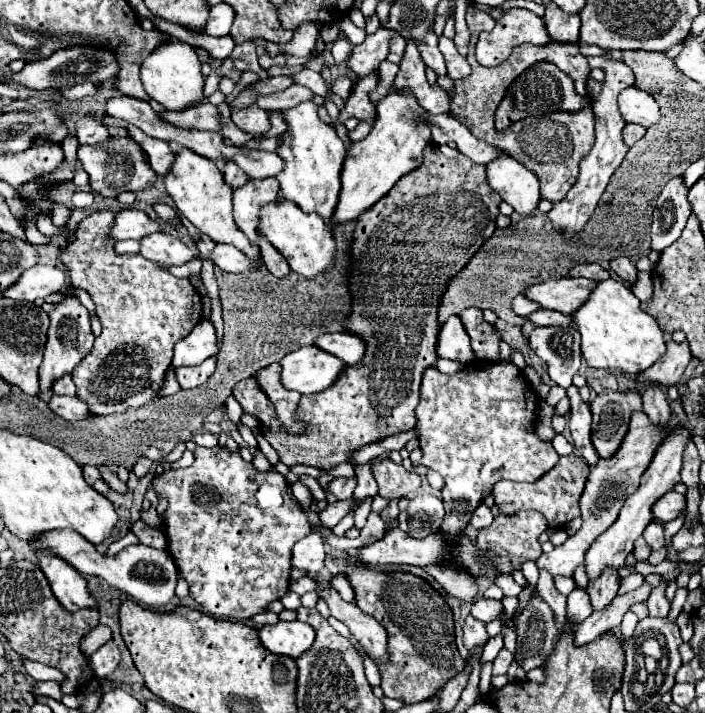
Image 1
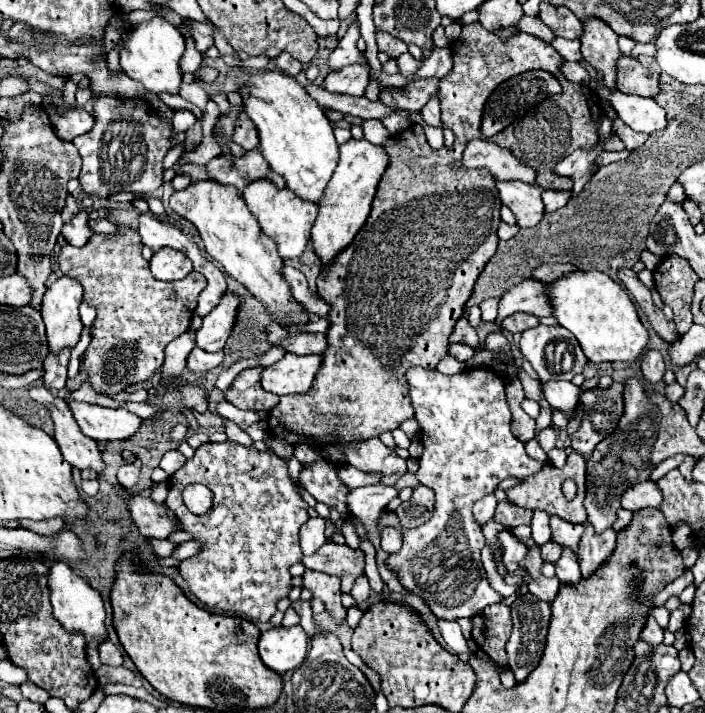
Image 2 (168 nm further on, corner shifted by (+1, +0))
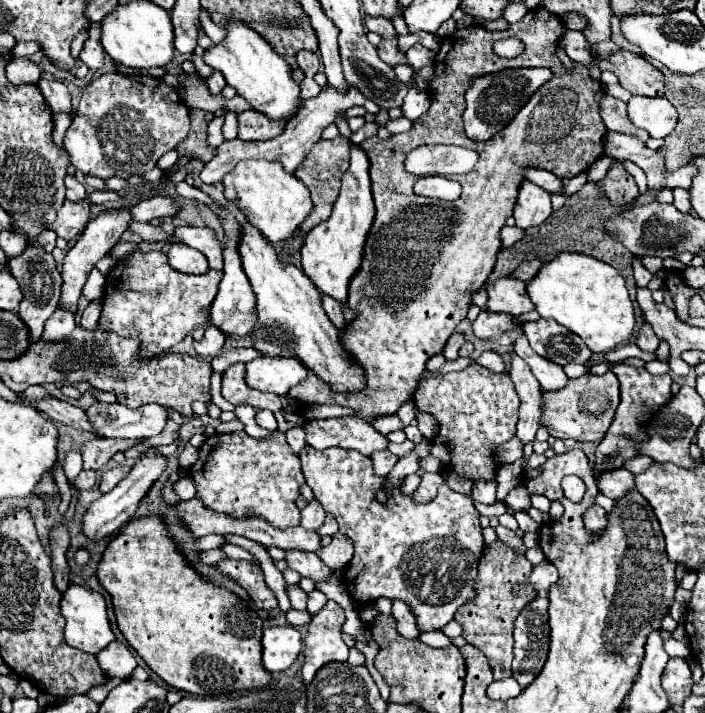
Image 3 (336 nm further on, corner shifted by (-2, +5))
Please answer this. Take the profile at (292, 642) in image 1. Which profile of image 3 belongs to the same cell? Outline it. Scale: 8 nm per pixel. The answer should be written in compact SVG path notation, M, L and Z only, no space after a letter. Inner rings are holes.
M271 626L263 632L263 666L267 672L287 670L301 654L301 634L293 626Z

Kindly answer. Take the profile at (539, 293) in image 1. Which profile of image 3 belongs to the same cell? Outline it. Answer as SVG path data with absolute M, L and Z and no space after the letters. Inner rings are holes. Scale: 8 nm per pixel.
M499 278L485 284L487 290L487 310L503 314L525 314L535 310L533 302L525 292L525 282L515 278Z

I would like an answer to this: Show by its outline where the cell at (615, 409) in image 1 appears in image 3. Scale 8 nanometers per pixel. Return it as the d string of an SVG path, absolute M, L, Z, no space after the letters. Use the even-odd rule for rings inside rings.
M605 372L603 376L585 374L581 378L569 378L569 384L563 386L559 392L543 392L543 404L541 404L541 420L539 424L549 430L553 438L573 438L579 442L601 442L607 434L615 410L619 406L619 380L613 376L613 372Z

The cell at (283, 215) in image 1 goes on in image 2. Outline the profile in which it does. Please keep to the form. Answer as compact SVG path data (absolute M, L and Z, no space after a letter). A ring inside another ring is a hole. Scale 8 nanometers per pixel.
M254 181L244 189L244 201L250 213L258 219L264 235L268 235L276 245L282 259L298 259L304 255L310 243L310 229L318 215L318 205L296 197L288 189L276 189L270 181Z

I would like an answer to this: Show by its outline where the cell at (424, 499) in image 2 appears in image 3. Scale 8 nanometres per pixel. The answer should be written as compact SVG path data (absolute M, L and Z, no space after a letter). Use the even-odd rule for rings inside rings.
M423 474L421 484L413 494L415 502L431 502L437 496L437 490L439 490L441 484L443 484L443 476L439 476L439 474Z

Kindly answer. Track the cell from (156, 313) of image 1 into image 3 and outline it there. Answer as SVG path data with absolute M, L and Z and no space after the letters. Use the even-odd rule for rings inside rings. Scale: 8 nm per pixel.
M137 250L125 260L119 260L109 276L111 278L105 282L103 312L99 324L101 328L119 336L139 338L143 344L141 356L149 358L169 352L169 348L181 342L189 332L211 324L211 318L205 314L205 310L217 296L223 272L209 270L201 276L187 276L183 272L175 272L163 252L143 254Z

